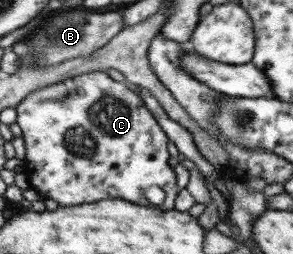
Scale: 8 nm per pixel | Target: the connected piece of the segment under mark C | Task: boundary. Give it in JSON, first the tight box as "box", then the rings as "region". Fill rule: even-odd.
{"box":[17,71,180,211],"region":[[[94,71],[82,73],[61,83],[42,87],[30,92],[18,105],[17,123],[26,144],[24,174],[31,188],[53,199],[61,206],[80,206],[105,199],[121,199],[139,206],[170,211],[180,189],[175,170],[168,164],[166,132],[158,124],[154,114],[148,110],[143,98],[126,87],[116,75]],[[150,186],[158,186],[166,193],[162,204],[155,206],[145,196]]]}

